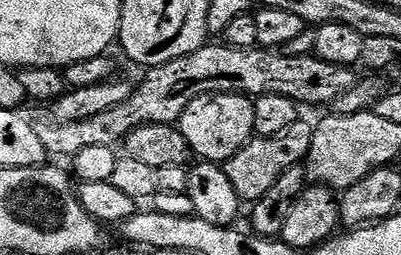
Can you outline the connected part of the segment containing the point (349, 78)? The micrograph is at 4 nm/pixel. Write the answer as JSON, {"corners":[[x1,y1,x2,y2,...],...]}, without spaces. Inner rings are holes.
{"corners":[[211,41,185,57,177,57,177,61,150,68,139,87,137,83,130,97,121,101,121,105,113,105,113,109,105,109,105,113,97,113,97,117,85,117,83,121,46,121,36,126,35,132,37,137,41,137,41,145,45,145,48,156,73,157,81,153,81,149,89,149,92,145,118,148,127,140,129,133,133,133,133,129,141,129,141,125,178,124,181,113,189,109,190,103,197,101,197,97,213,93,233,93,248,97,287,95,300,105,333,105,355,87,355,73,355,67,335,65,317,58,315,54,291,56,283,49,261,46,241,49,228,47,223,41]]}

